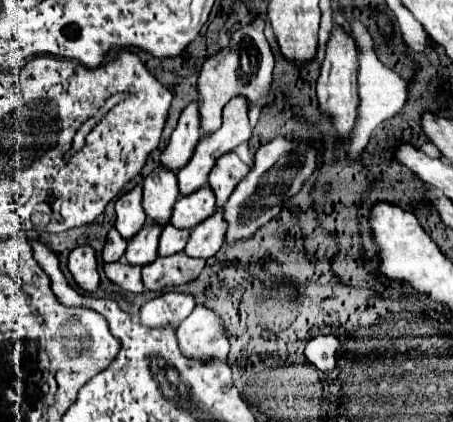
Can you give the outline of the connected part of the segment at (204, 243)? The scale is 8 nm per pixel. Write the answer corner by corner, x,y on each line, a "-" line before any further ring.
218,209
214,213
214,217
204,219
202,223
198,223
188,239
188,245
184,247
184,251
190,257
202,257
208,259
212,255
216,255
216,251
224,245
226,239
226,219
222,209

